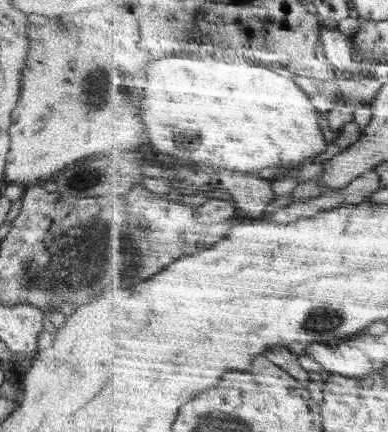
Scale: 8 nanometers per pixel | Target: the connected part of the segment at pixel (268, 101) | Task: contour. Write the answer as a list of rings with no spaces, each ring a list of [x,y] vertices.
[[[189,53],[179,55],[179,57],[180,60],[175,60],[175,62],[159,62],[157,60],[151,64],[151,76],[149,76],[151,86],[147,88],[147,96],[145,96],[145,102],[143,102],[143,122],[147,124],[147,130],[151,132],[151,151],[169,153],[185,163],[207,162],[221,169],[243,173],[256,173],[265,170],[265,168],[274,167],[289,170],[289,166],[297,168],[309,160],[313,161],[323,152],[327,152],[330,142],[327,142],[321,125],[321,120],[325,119],[326,116],[317,109],[311,96],[293,78],[287,78],[287,76],[283,75],[278,68],[257,64],[257,62],[251,62],[251,60],[245,60],[245,58],[221,60],[221,58],[213,56],[213,54]]]

